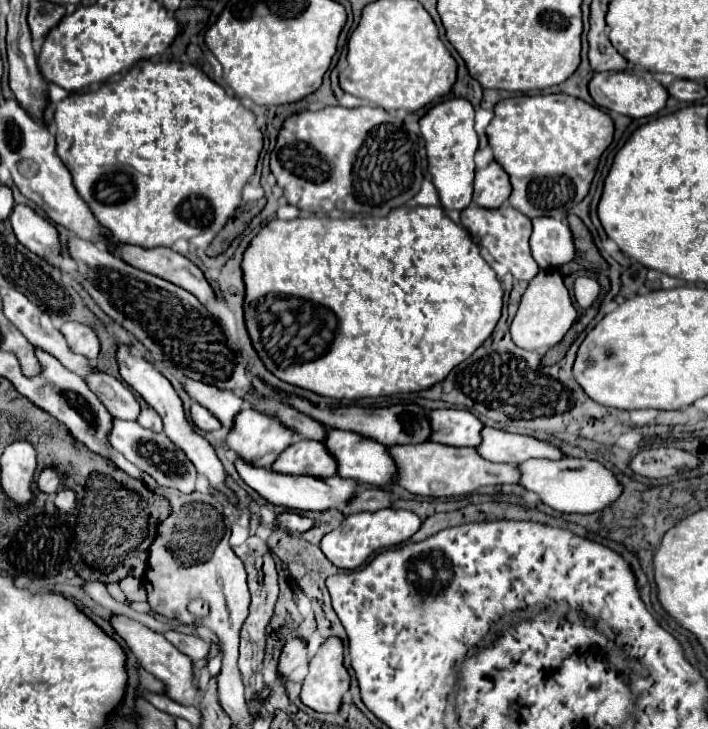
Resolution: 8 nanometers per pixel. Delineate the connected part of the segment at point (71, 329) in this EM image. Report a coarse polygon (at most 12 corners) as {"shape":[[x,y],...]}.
{"shape":[[65,322],[69,350],[95,362],[101,344],[85,324]]}

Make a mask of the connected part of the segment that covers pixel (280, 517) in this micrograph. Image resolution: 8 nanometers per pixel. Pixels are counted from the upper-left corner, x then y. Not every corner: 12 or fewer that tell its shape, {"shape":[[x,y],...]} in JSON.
{"shape":[[295,512],[277,514],[277,520],[289,532],[299,534],[315,524],[311,518]]}

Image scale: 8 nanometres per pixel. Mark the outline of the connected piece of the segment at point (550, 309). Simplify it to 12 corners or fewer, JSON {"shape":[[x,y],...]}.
{"shape":[[557,270],[539,272],[511,322],[525,350],[555,346],[577,310]]}

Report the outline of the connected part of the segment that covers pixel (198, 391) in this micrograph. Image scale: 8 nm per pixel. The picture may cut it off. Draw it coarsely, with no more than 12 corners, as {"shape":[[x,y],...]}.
{"shape":[[193,380],[185,390],[225,428],[243,400],[237,394]]}

